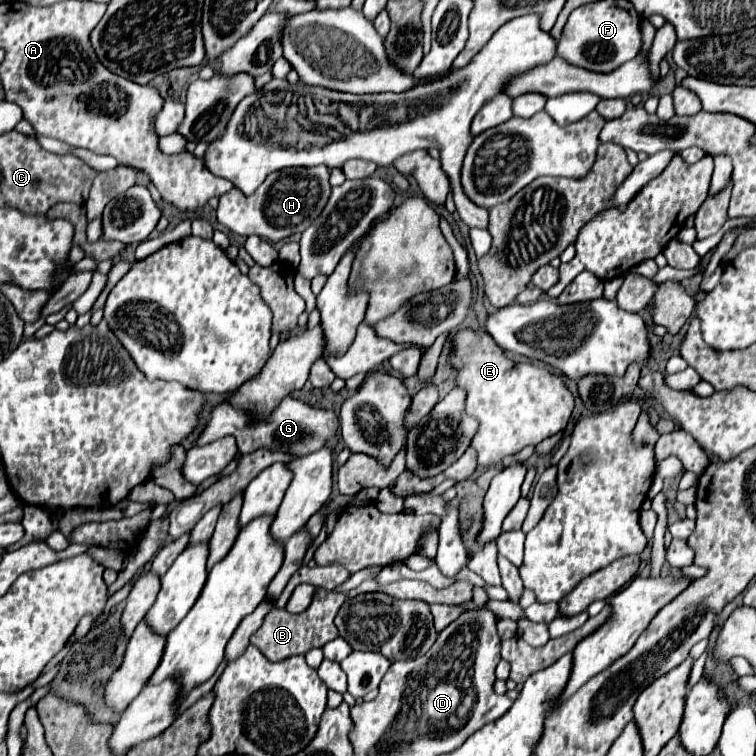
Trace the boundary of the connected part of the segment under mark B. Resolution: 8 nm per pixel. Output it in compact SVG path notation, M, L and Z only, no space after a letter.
M317 589L317 595L313 597L313 603L309 605L309 609L299 615L291 615L291 613L287 613L287 609L273 607L273 613L269 613L269 617L265 619L261 629L257 629L257 633L251 635L251 643L257 645L257 649L273 663L283 661L293 655L305 655L313 647L323 647L325 643L333 641L339 635L333 619L345 600L346 596L343 593Z

